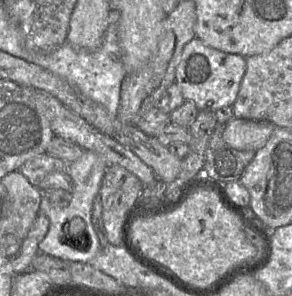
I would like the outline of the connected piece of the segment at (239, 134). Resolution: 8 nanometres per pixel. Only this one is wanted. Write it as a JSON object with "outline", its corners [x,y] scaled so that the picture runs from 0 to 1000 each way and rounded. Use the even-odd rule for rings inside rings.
{"outline":[[[801,395],[771,419],[764,470],[801,503],[880,510],[914,483],[945,429],[914,409]]]}

